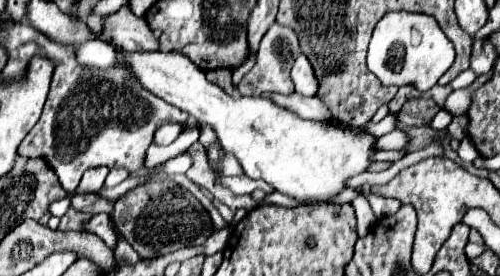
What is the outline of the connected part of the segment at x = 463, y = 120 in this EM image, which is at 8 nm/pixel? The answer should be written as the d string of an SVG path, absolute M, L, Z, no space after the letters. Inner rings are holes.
M459 115L459 117L453 117L453 123L447 127L449 129L449 135L455 137L455 139L463 139L467 137L467 117Z

